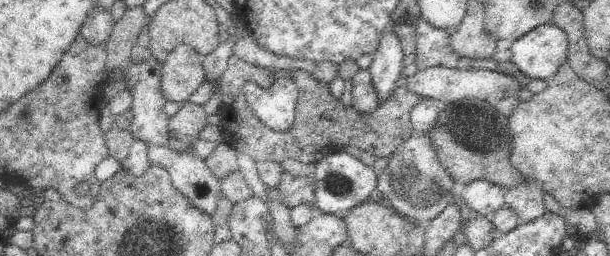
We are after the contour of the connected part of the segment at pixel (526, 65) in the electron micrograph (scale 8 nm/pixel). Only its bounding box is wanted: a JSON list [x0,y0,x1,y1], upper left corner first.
[511,23,568,81]

